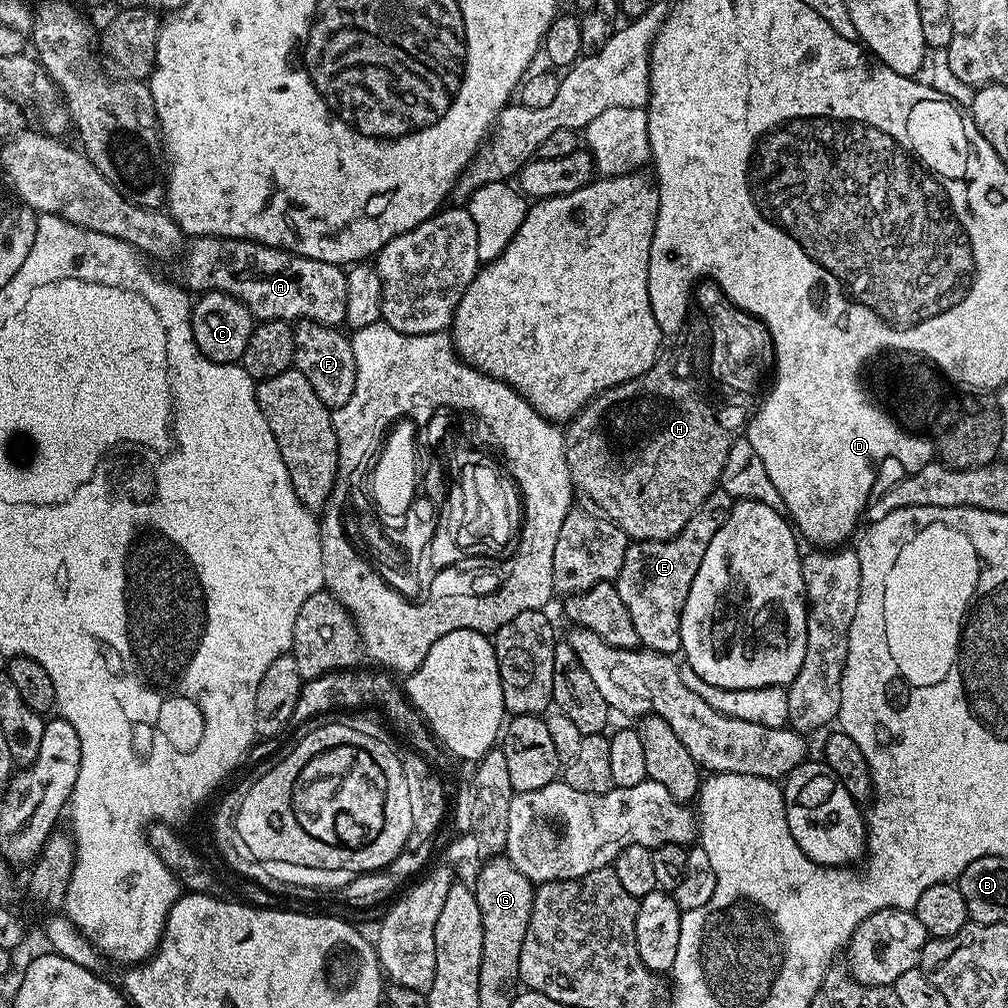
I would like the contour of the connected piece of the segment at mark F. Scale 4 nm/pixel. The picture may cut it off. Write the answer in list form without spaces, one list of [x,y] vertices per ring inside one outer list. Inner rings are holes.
[[[301,320],[292,329],[294,334],[294,366],[302,374],[306,374],[306,382],[314,386],[314,394],[322,398],[329,410],[342,407],[350,402],[350,394],[354,394],[356,381],[356,363],[351,339],[340,333],[339,327],[330,324],[319,324],[313,320]]]

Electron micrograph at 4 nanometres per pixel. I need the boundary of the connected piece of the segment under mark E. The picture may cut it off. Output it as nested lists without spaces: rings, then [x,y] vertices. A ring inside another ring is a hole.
[[[719,490],[712,492],[706,502],[686,522],[684,529],[672,540],[637,540],[629,543],[626,558],[622,558],[622,570],[614,581],[618,594],[622,594],[622,602],[626,602],[626,610],[634,622],[634,630],[638,630],[638,638],[643,647],[651,652],[661,652],[675,657],[681,651],[680,621],[682,610],[686,606],[686,598],[690,594],[690,586],[694,582],[694,574],[698,574],[698,566],[702,566],[702,558],[714,539],[714,534],[722,530],[726,518],[730,514],[734,501],[730,494]]]

